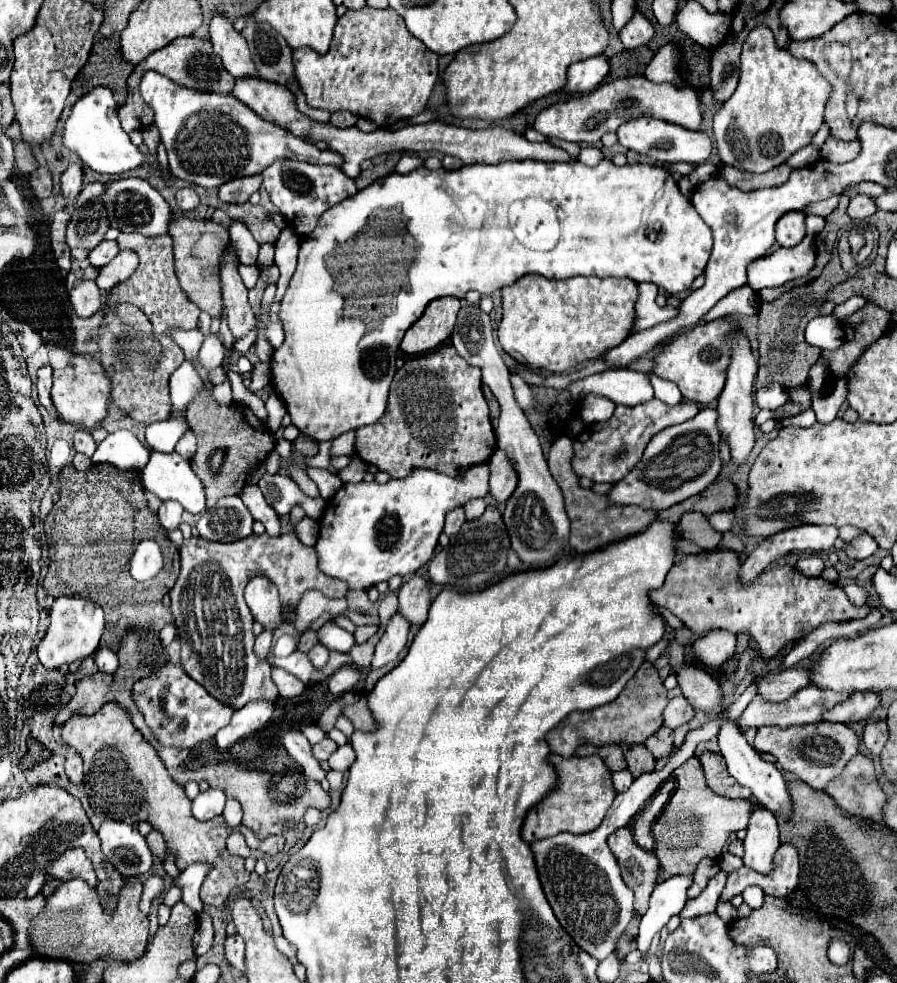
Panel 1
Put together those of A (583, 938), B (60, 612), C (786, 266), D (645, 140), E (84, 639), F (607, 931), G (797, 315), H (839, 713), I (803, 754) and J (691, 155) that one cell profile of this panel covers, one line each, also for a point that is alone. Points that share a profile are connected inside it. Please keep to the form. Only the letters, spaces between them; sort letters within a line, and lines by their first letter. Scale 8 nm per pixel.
A F
B E
C
D J
G
H
I

